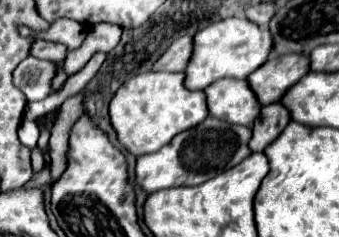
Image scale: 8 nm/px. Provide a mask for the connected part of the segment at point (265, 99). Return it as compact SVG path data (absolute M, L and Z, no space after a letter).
M286 54L286 56L270 56L266 66L260 66L250 78L250 86L258 96L262 106L270 102L278 102L288 88L292 88L304 74L310 72L310 56L308 54Z

